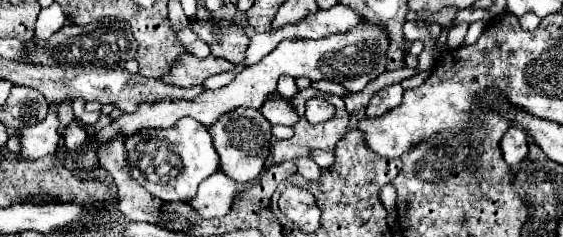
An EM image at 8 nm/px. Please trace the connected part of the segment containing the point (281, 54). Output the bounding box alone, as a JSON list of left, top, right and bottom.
[73,17,389,173]

